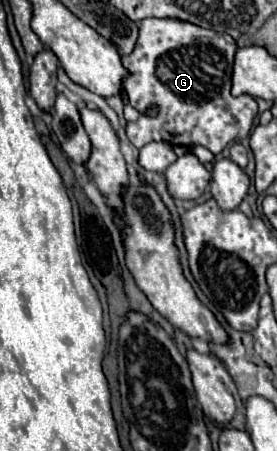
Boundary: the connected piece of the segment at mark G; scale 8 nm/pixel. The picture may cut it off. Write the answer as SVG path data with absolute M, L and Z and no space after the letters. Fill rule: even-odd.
M143 19L133 53L121 57L127 71L123 91L129 103L141 109L139 119L125 127L129 141L135 147L157 139L181 147L203 145L217 155L227 143L247 137L257 115L257 103L251 95L241 95L239 99L231 95L235 49L237 45L229 35L219 35L187 21ZM151 103L159 105L157 117L143 115L143 109Z

